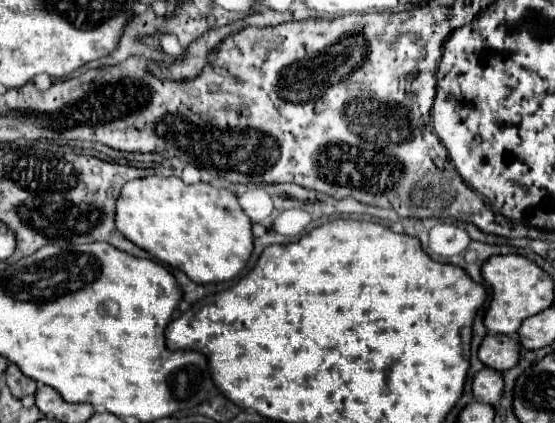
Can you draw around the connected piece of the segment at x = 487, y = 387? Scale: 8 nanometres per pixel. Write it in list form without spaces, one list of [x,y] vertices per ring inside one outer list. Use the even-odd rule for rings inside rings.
[[[482,368],[472,378],[472,394],[478,402],[498,404],[502,396],[502,374],[490,368]]]

